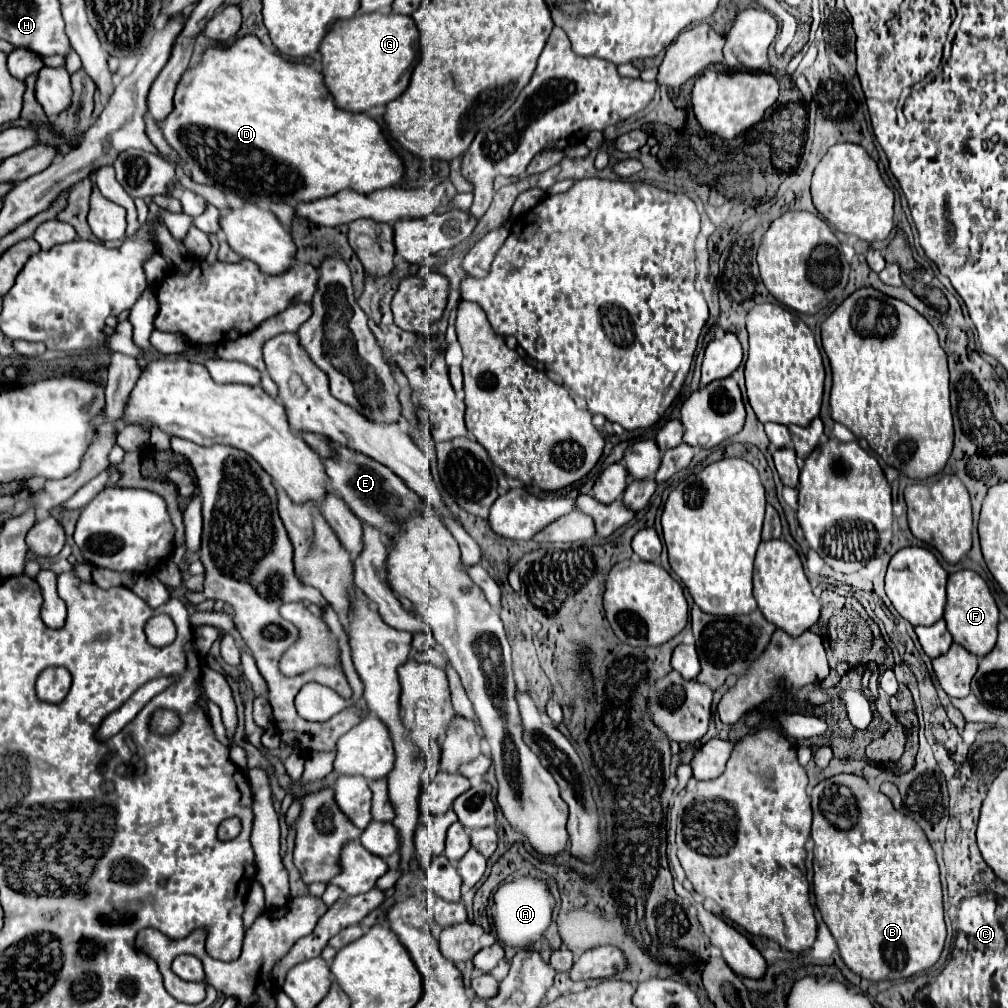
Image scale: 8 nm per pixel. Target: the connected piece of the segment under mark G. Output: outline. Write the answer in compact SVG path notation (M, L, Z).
M370 12L370 14L358 14L350 20L334 22L334 26L320 44L320 54L322 54L324 84L330 90L330 94L336 98L336 104L348 112L366 112L374 106L386 106L388 102L396 100L408 88L408 80L412 76L418 52L418 40L420 32L416 28L414 18L404 14Z

